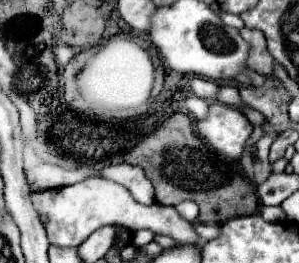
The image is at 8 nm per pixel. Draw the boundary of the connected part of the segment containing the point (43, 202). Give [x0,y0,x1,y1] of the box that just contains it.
[30,177,202,247]

